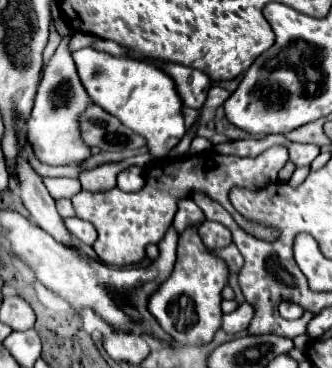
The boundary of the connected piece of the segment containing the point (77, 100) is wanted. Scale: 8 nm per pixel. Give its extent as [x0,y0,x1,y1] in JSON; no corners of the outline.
[27,38,91,166]

